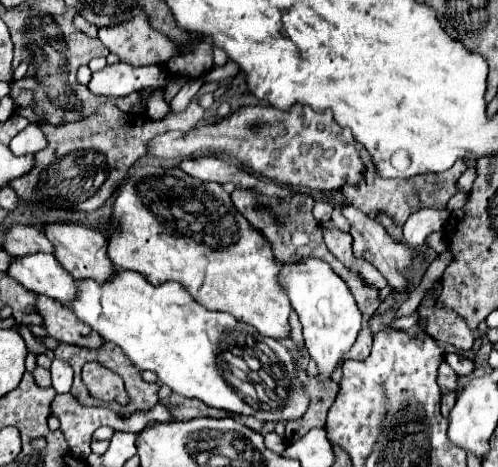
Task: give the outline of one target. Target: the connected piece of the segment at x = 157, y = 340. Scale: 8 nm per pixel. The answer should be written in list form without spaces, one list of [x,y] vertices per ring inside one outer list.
[[[116,268],[116,272],[102,284],[98,284],[96,280],[76,280],[76,300],[70,304],[74,314],[86,322],[94,332],[98,332],[106,342],[116,344],[118,348],[122,348],[122,352],[128,356],[128,360],[138,368],[138,370],[150,370],[158,376],[160,384],[166,384],[172,388],[172,392],[184,396],[184,392],[190,398],[198,398],[202,400],[206,406],[212,408],[222,408],[228,412],[236,412],[236,414],[252,414],[260,420],[268,420],[268,422],[278,422],[278,420],[290,420],[290,418],[298,418],[300,414],[286,414],[286,408],[276,408],[276,410],[254,410],[252,406],[248,406],[244,400],[240,400],[234,392],[234,388],[230,384],[226,384],[226,380],[222,378],[222,374],[218,372],[218,354],[220,354],[220,342],[226,330],[236,330],[242,328],[240,322],[226,314],[226,312],[212,312],[206,310],[202,304],[198,304],[190,292],[186,292],[186,288],[182,288],[182,284],[176,282],[164,282],[164,284],[150,284],[140,272],[128,272],[128,270],[120,270]]]

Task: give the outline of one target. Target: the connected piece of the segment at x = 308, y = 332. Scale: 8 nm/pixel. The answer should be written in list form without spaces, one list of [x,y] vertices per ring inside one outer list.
[[[314,256],[284,264],[278,274],[278,282],[288,294],[292,308],[300,316],[306,350],[310,354],[310,360],[318,364],[318,380],[322,384],[332,378],[336,366],[348,354],[350,346],[358,336],[362,314],[356,306],[356,300],[346,282],[330,268],[330,264]]]

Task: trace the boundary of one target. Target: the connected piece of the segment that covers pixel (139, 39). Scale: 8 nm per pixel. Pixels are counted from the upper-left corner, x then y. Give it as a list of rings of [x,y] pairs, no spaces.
[[[138,14],[112,28],[100,28],[98,38],[110,54],[116,54],[122,62],[132,66],[162,64],[178,52],[174,42],[150,28],[146,14]]]

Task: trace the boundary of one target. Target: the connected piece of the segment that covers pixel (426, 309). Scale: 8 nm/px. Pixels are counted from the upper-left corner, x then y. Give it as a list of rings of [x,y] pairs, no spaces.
[[[434,298],[422,300],[418,306],[418,314],[420,314],[420,318],[428,320],[426,332],[432,338],[440,340],[442,344],[450,344],[456,350],[464,350],[464,352],[472,348],[474,334],[472,334],[472,330],[468,330],[466,322],[452,310],[434,308]]]

